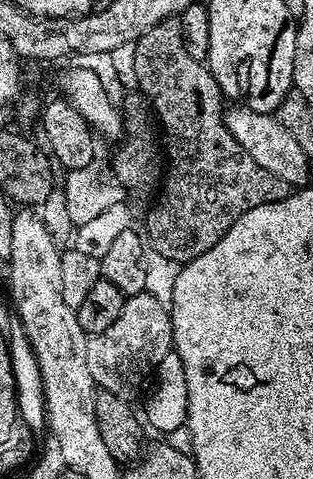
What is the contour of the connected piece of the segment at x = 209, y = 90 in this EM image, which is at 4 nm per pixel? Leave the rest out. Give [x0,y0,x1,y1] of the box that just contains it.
[132,23,291,266]

